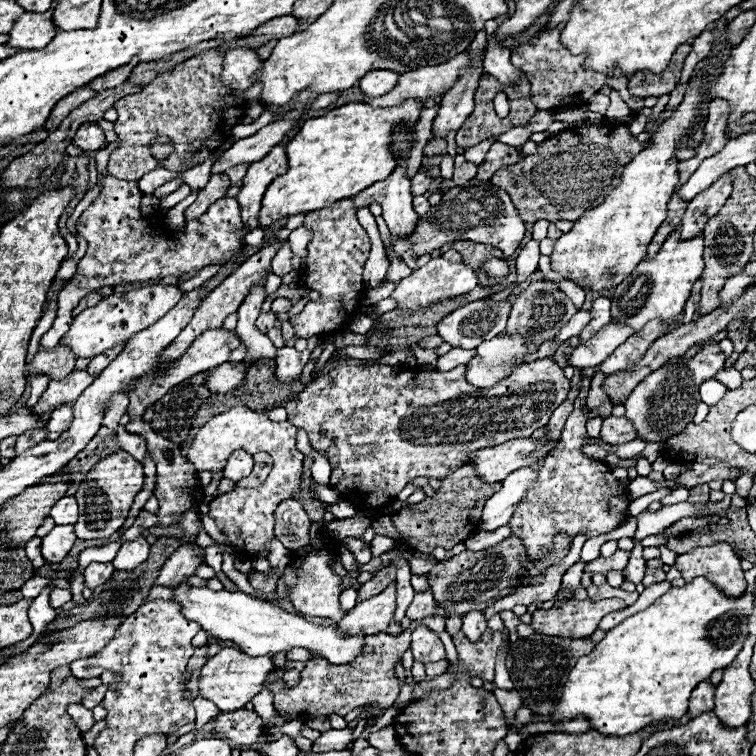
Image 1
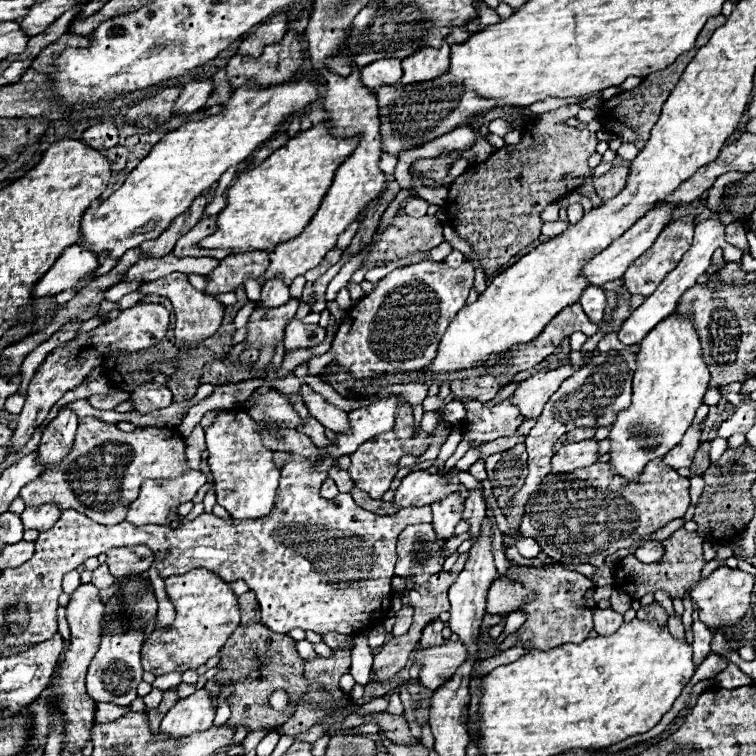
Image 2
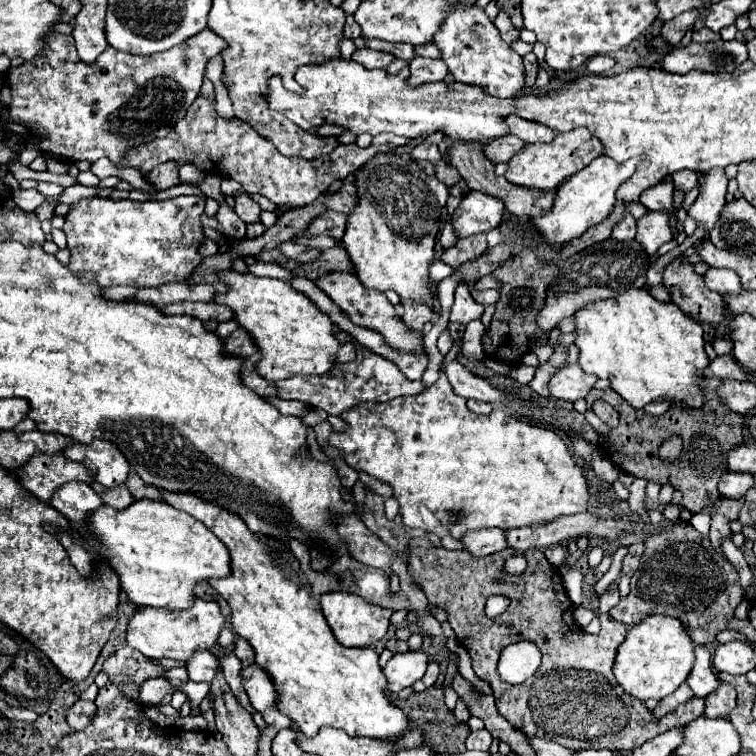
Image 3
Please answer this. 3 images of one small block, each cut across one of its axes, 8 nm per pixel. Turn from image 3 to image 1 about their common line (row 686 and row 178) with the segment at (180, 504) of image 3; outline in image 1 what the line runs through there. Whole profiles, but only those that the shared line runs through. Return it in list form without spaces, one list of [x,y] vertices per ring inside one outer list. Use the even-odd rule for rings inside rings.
[[[406,100],[392,108],[372,108],[368,104],[352,102],[330,110],[326,116],[306,120],[300,132],[286,146],[290,164],[288,172],[278,176],[264,194],[258,228],[266,228],[284,216],[328,208],[342,198],[352,198],[364,188],[386,180],[398,166],[390,132],[394,132],[396,126],[412,130],[420,120],[422,108],[422,100]]]

